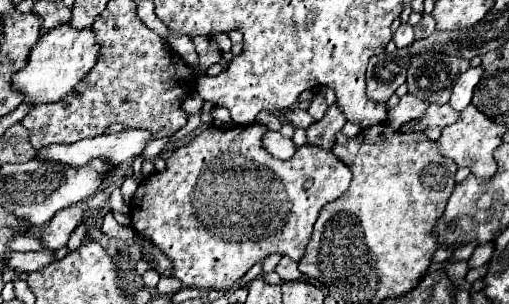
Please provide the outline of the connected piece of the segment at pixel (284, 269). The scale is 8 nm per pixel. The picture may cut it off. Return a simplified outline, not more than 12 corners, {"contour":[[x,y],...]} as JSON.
{"contour":[[282,257],[276,267],[276,273],[282,279],[298,281],[302,273],[298,263]]}

